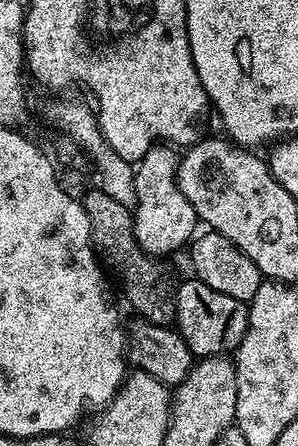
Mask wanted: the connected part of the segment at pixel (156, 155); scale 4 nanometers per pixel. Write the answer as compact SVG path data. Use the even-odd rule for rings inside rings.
M160 143L149 147L139 161L134 162L135 204L133 216L137 243L148 257L166 258L166 253L175 253L196 236L197 218L193 203L185 199L181 187L175 182L180 154L170 144Z

